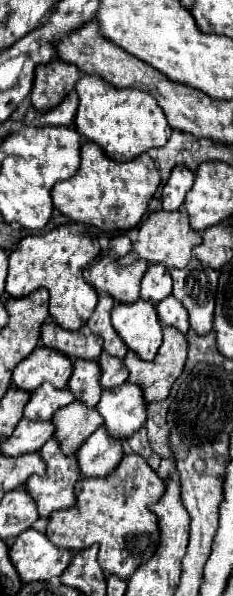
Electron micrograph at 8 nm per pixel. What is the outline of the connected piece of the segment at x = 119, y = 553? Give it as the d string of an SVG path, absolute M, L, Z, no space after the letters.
M140 454L124 456L108 476L80 478L76 482L76 504L50 514L46 536L52 544L66 550L84 550L92 544L100 544L98 560L104 574L116 574L128 580L158 550L160 524L150 506L156 504L164 492L166 482Z

